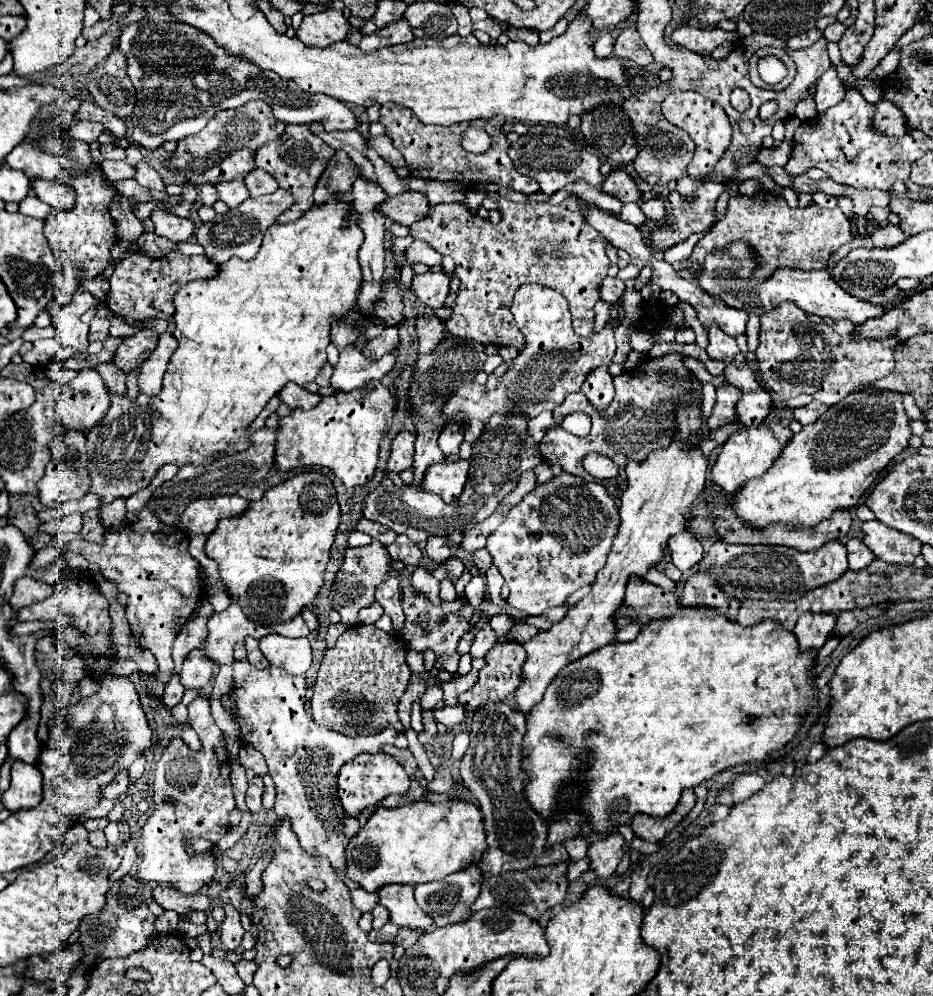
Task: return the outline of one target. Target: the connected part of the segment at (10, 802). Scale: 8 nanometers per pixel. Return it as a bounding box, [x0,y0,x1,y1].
[2,760,42,812]

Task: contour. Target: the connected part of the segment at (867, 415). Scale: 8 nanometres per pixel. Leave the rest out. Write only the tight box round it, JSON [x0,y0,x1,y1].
[732,388,912,528]

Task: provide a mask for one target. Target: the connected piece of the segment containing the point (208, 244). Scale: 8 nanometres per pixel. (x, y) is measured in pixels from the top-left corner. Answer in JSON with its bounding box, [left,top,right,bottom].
[196,188,294,264]

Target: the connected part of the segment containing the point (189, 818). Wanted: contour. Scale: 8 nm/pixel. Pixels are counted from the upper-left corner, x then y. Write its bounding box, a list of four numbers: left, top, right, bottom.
[138,698,236,894]

